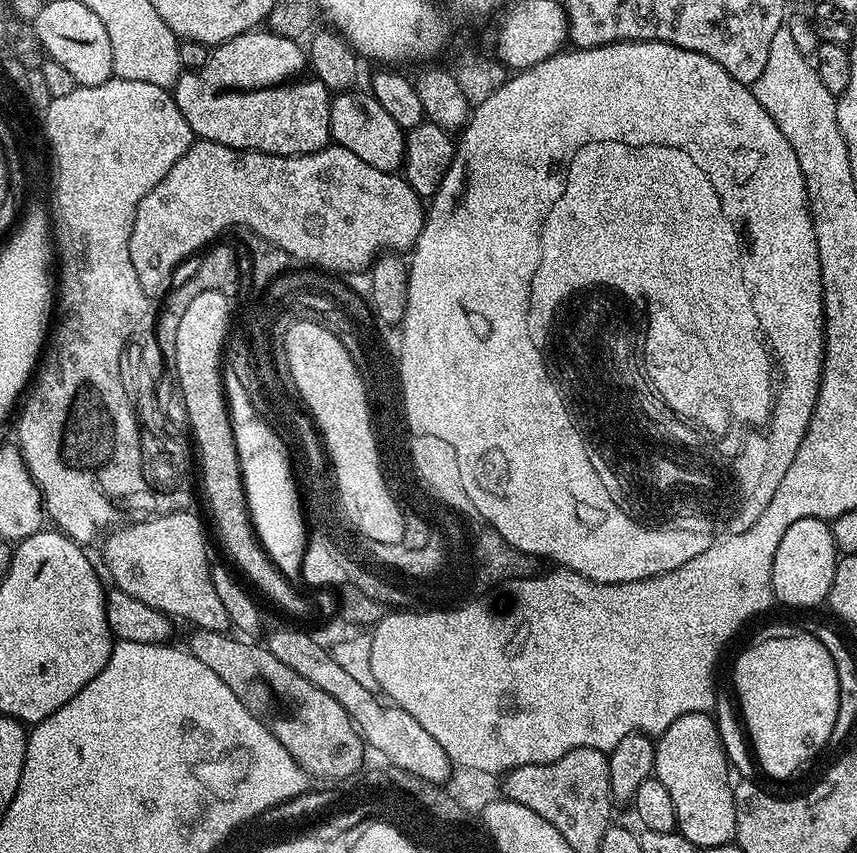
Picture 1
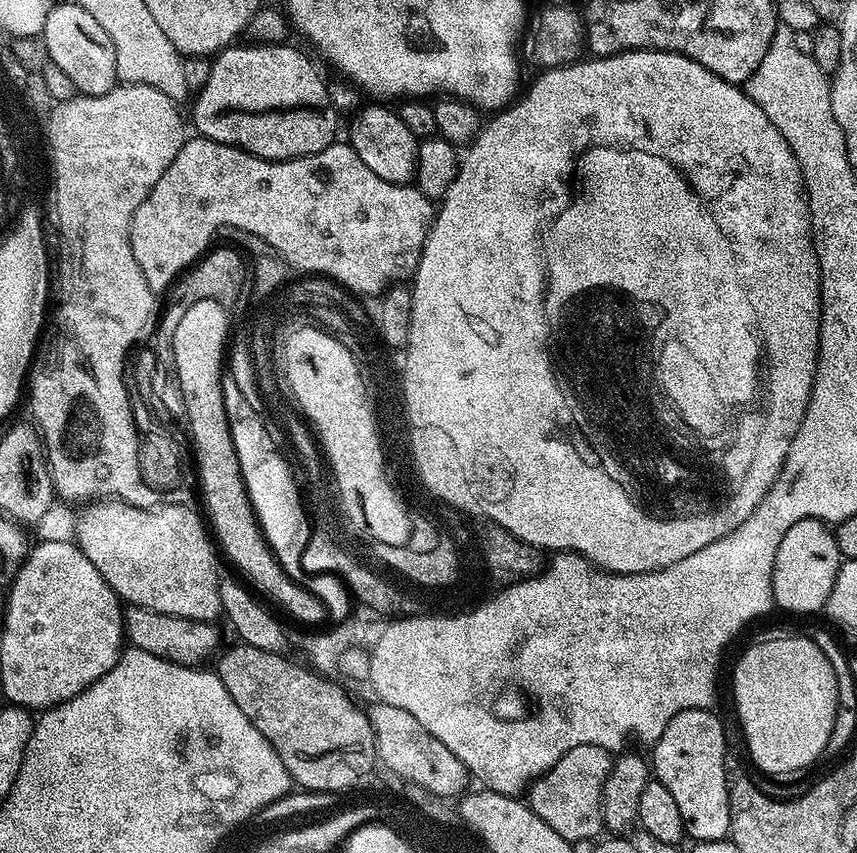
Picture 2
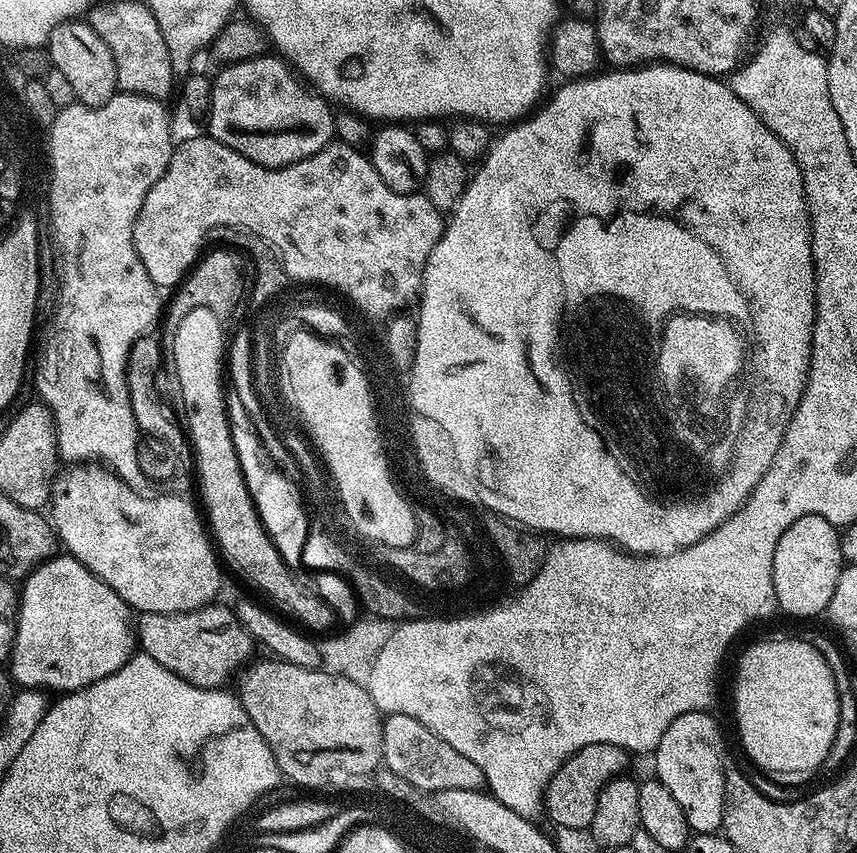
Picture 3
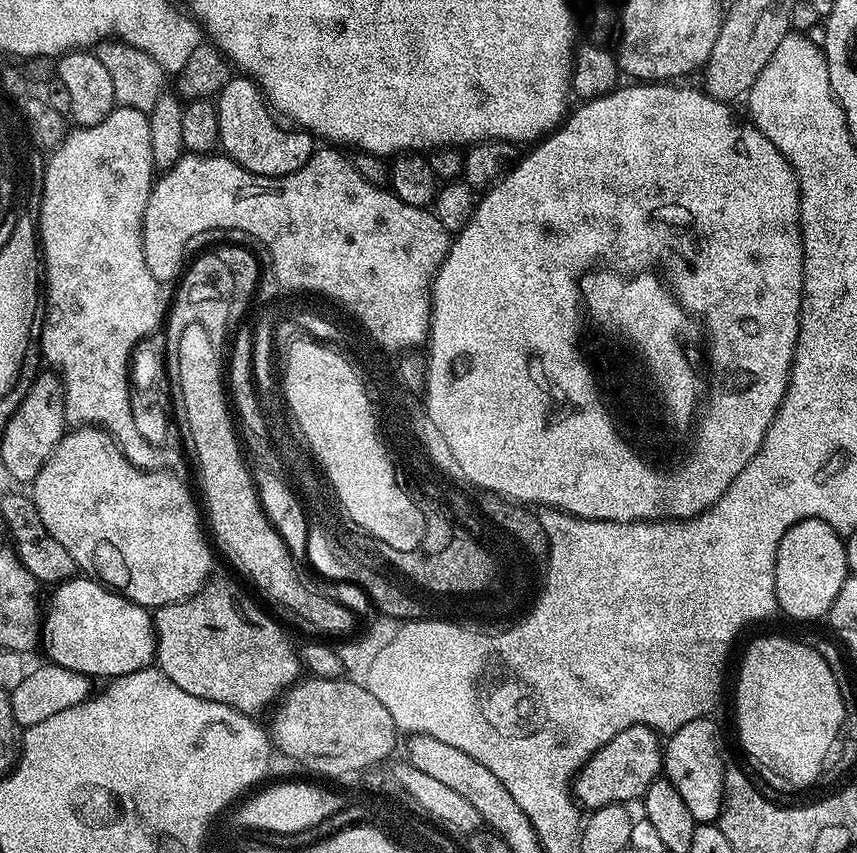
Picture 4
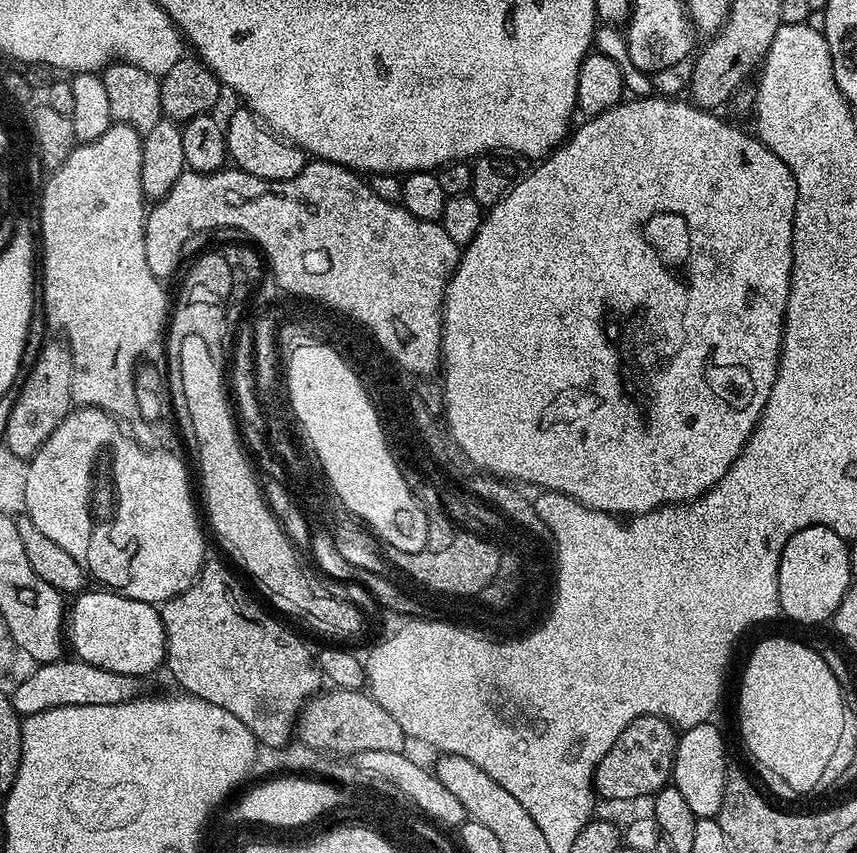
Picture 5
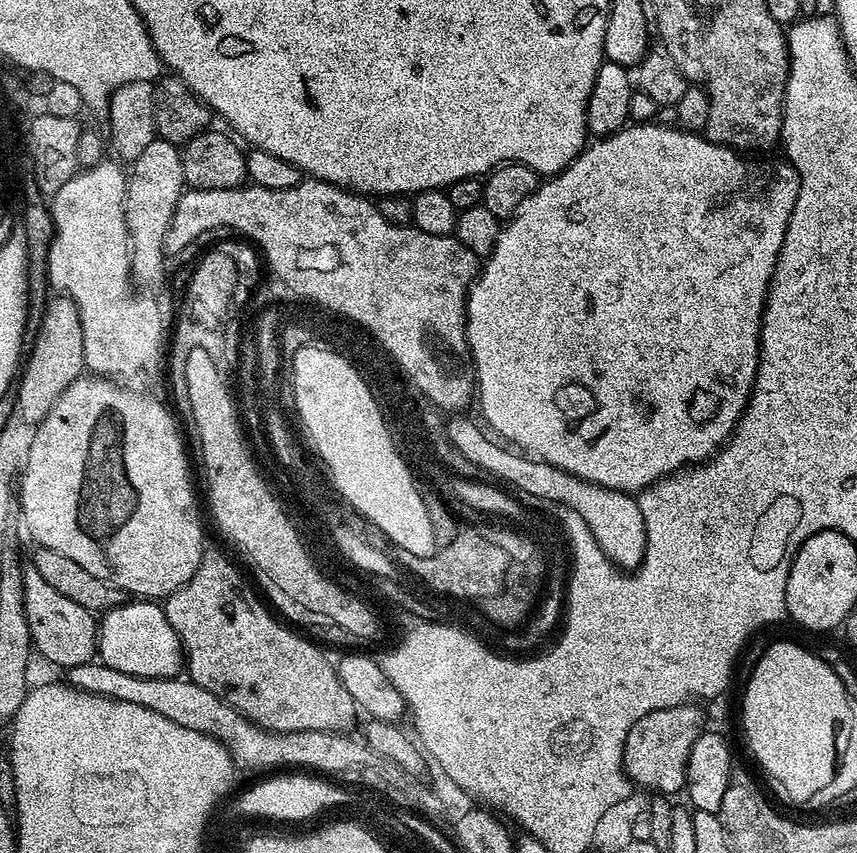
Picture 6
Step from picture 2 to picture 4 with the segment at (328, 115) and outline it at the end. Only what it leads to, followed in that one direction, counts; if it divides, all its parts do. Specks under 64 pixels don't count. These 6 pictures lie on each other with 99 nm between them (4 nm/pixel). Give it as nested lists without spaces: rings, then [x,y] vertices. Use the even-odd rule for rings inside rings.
[[[233,75],[232,81],[218,93],[215,106],[220,131],[219,147],[234,162],[259,176],[294,174],[294,170],[306,166],[318,147],[311,132],[295,127],[283,128],[275,120],[277,117],[265,97],[264,89],[247,75]]]

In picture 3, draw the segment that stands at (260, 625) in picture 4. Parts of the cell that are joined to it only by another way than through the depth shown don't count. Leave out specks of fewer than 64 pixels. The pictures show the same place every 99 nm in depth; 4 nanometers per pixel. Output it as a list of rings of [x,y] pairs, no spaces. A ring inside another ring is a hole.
[[[213,602],[204,608],[189,612],[143,613],[138,620],[138,644],[146,655],[160,664],[161,668],[178,674],[180,680],[190,682],[199,688],[220,688],[227,685],[224,683],[231,678],[232,672],[239,673],[253,659],[252,648],[254,649],[253,638],[242,626],[235,611],[231,607],[223,608],[220,602]]]

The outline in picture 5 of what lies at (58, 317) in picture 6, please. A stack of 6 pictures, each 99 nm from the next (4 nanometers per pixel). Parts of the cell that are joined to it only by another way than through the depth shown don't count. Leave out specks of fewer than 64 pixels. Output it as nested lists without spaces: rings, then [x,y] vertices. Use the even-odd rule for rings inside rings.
[[[49,339],[38,354],[34,366],[27,369],[19,385],[20,393],[14,402],[10,422],[6,422],[6,434],[2,437],[3,443],[11,452],[25,458],[35,456],[36,451],[48,441],[54,430],[58,430],[58,426],[74,408],[72,355],[67,344],[56,340]]]

